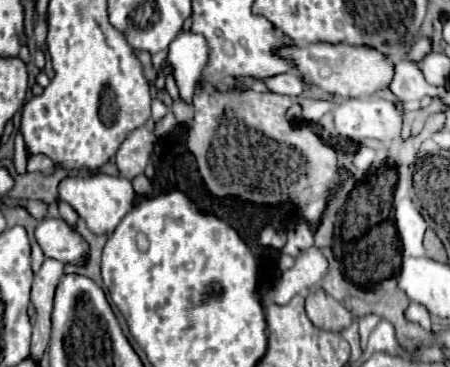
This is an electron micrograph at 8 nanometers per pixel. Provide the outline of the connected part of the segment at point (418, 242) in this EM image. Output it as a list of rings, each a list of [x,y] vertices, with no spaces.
[[[409,198],[397,204],[395,224],[397,224],[401,244],[403,244],[403,256],[425,256],[423,234],[427,230],[427,222]]]

